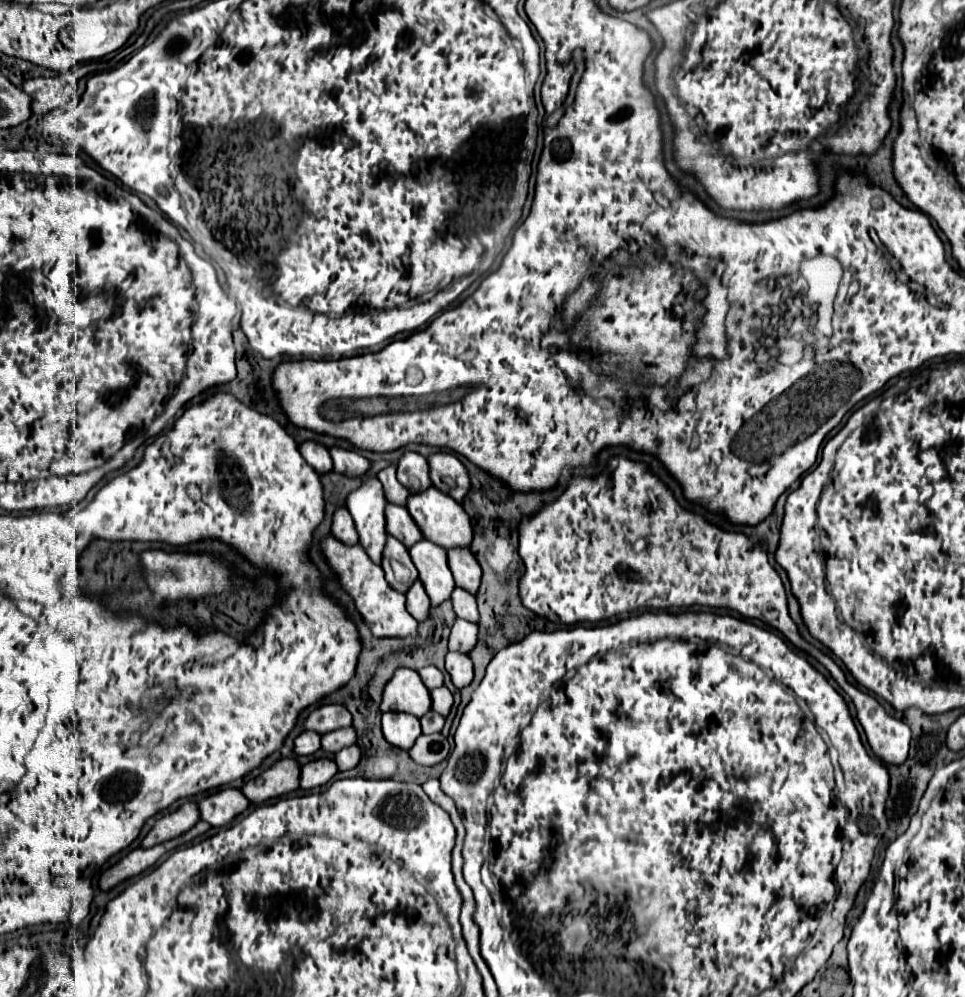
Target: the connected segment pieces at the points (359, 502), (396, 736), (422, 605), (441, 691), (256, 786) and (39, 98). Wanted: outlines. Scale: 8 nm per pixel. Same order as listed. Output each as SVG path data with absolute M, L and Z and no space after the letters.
M372 477L364 481L356 491L352 491L346 499L346 507L354 519L356 531L360 535L360 545L366 549L368 557L380 565L382 549L386 545L386 521L384 507L386 497L382 491L382 483Z
M384 713L382 715L382 733L388 743L400 749L410 749L420 737L420 721L414 715L406 713Z
M416 581L410 587L410 591L406 593L406 607L416 617L418 623L428 619L428 615L430 615L430 599L428 599L428 595L426 595L426 591L424 591L420 581Z
M438 687L438 689L430 691L430 695L432 695L432 709L434 709L436 713L440 713L442 717L446 717L446 715L450 713L452 703L454 703L452 693L450 693L446 687Z
M280 759L262 775L258 775L256 779L250 779L242 787L242 791L252 803L260 805L260 803L276 799L280 795L296 791L298 781L300 781L298 761L296 759Z
M36 77L28 79L22 89L34 97L34 113L48 113L54 109L54 101L58 107L66 105L70 97L76 93L76 85L68 83L66 77Z

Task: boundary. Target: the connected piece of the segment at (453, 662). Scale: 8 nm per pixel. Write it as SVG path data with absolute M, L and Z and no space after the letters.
M448 653L446 655L446 671L452 677L452 683L462 689L468 687L474 679L474 667L468 655L464 653Z

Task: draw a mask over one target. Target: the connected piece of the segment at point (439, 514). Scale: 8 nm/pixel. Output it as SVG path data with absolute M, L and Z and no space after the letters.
M430 487L424 493L410 495L406 507L408 507L408 513L412 515L412 519L416 521L418 529L422 531L422 535L428 541L434 541L438 547L442 547L446 551L458 549L458 547L470 547L470 541L474 537L474 533L470 529L470 517L466 517L466 511L462 509L462 505L456 503L454 499L450 499L446 493L438 491L436 487Z

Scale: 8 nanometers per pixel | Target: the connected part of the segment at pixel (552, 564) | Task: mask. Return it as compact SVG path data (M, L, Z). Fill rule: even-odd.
M616 457L608 465L606 471L596 479L572 479L566 493L558 499L558 503L542 507L534 517L524 517L520 523L520 557L526 565L526 573L520 579L520 597L522 603L540 615L540 605L548 605L552 613L560 617L562 623L572 625L578 621L604 621L618 613L630 613L640 608L651 608L667 611L671 607L690 607L690 605L706 605L706 607L724 607L740 613L742 617L756 617L774 629L778 629L794 647L804 649L808 655L816 657L832 675L832 679L842 687L842 691L852 699L858 721L866 731L868 743L876 757L880 757L888 765L902 765L908 757L910 747L910 727L894 717L890 717L882 705L868 693L862 693L854 685L850 685L842 673L842 669L820 649L808 645L794 621L788 615L786 593L780 581L780 575L768 563L766 551L762 547L752 547L750 553L750 539L742 533L722 531L716 525L706 523L704 518L695 512L682 509L677 500L666 489L662 481L658 481L644 463L632 463L622 457ZM646 503L658 503L660 507L656 513L648 515Z

